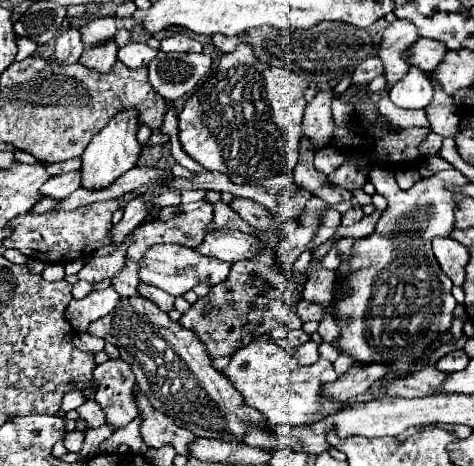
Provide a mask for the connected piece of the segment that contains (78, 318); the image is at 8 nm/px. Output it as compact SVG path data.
M113 286L105 290L93 290L81 300L71 300L65 310L65 320L73 328L87 328L91 322L107 316L115 304L119 302L119 294Z

